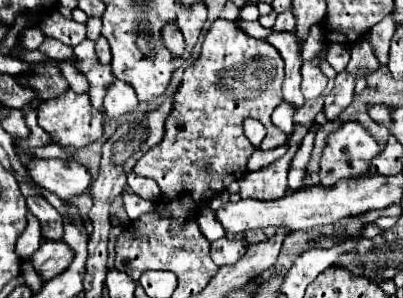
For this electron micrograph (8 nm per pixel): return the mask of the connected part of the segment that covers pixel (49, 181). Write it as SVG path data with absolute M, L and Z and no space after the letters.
M35 159L29 161L25 169L35 185L55 193L61 199L71 199L89 191L91 175L83 165L75 161Z

